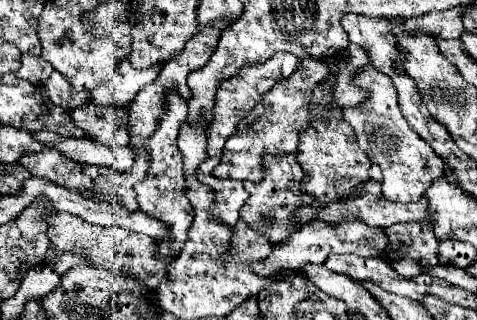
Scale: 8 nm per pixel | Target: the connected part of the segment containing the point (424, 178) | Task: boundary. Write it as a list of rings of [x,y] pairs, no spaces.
[[[367,65],[361,71],[357,71],[353,83],[365,89],[369,97],[357,107],[343,109],[343,117],[355,129],[359,147],[367,153],[367,157],[375,165],[381,167],[383,171],[381,191],[385,199],[391,199],[393,203],[411,203],[415,199],[421,199],[427,187],[443,175],[443,167],[445,167],[443,159],[411,129],[407,119],[401,115],[397,91],[391,79],[387,79],[387,75]]]

